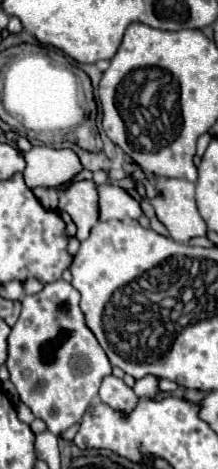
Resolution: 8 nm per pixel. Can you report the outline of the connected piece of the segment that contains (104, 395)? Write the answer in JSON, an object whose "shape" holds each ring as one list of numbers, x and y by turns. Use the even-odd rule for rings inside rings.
{"shape":[[113,375,105,377,99,389,99,399,107,405,111,405,113,409,123,409,123,411,131,411,137,405,137,395,133,393,131,387,127,387,123,383,123,379,117,379]]}

